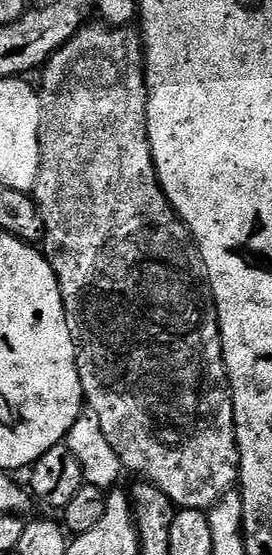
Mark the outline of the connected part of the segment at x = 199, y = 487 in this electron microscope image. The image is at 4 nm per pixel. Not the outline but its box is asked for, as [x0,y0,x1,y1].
[32,24,238,512]

